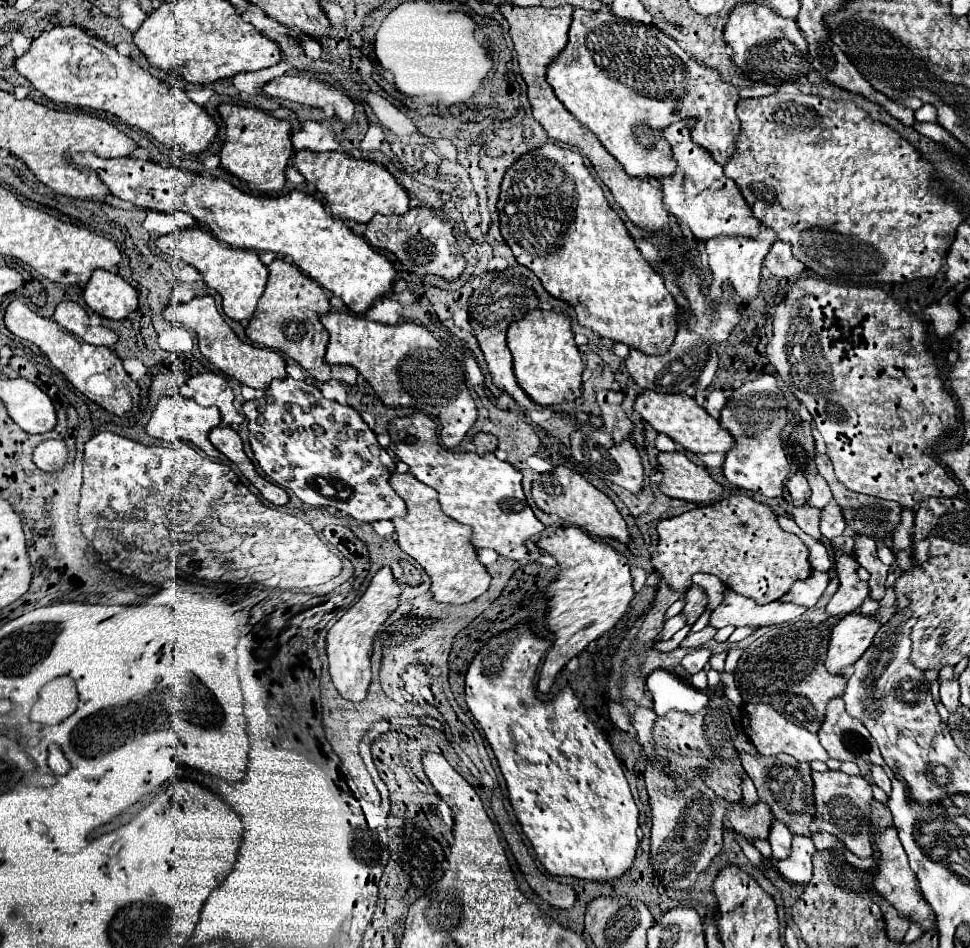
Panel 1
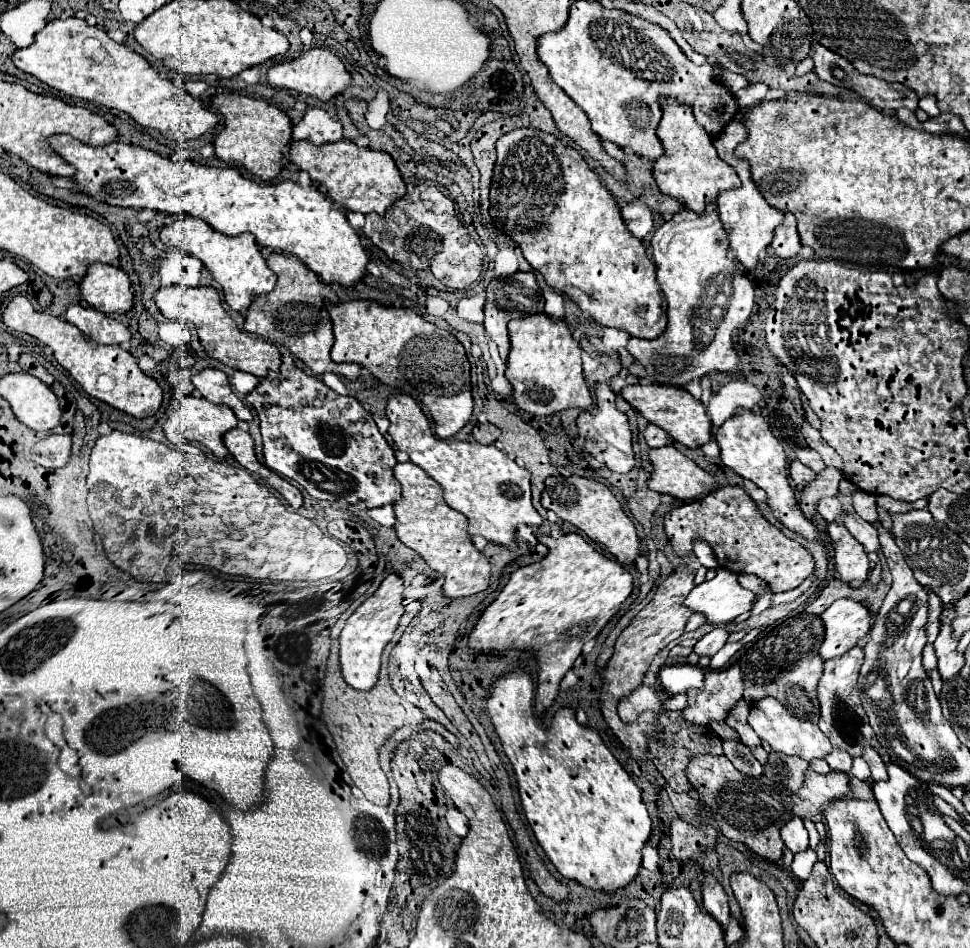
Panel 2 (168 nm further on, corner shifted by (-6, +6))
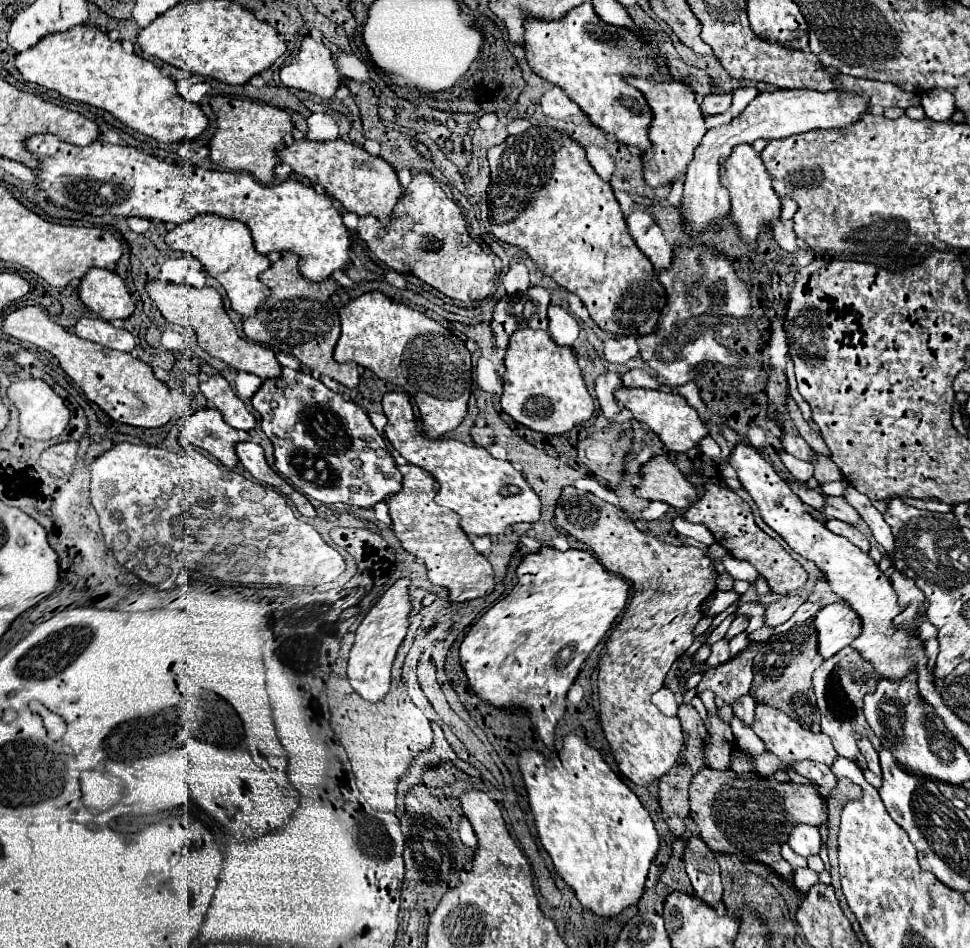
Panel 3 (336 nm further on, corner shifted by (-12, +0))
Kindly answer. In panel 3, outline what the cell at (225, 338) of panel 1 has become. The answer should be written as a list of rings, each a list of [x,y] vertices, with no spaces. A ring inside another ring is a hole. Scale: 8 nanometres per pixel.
[[[152,281],[146,285],[146,291],[150,295],[150,299],[156,303],[156,307],[160,309],[162,317],[170,323],[182,325],[182,327],[190,327],[196,331],[198,335],[198,345],[210,353],[212,357],[228,363],[232,369],[236,371],[246,371],[246,373],[256,373],[262,379],[270,379],[280,375],[282,367],[276,361],[276,355],[258,345],[258,343],[250,343],[248,339],[242,339],[234,327],[234,323],[230,321],[228,313],[224,311],[224,303],[222,297],[216,289],[210,287],[188,287],[188,285],[178,285],[178,283],[164,283],[164,281]]]

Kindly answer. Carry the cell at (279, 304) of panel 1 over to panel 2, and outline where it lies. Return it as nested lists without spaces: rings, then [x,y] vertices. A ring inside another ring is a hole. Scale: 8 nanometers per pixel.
[[[272,253],[266,259],[266,265],[276,273],[278,281],[274,291],[260,295],[252,301],[246,313],[244,329],[248,333],[260,335],[262,339],[284,345],[292,355],[296,355],[300,361],[304,361],[314,375],[322,375],[326,371],[342,375],[346,379],[356,379],[360,373],[360,365],[356,363],[334,363],[330,359],[330,347],[332,347],[332,321],[324,307],[324,295],[330,291],[306,265],[290,255],[284,253]]]

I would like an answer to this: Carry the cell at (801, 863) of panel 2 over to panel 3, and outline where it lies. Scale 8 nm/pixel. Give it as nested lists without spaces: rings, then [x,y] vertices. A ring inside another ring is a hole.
[[[802,867],[802,869],[796,869],[796,871],[794,871],[794,885],[796,885],[802,893],[806,893],[816,881],[818,881],[818,873],[812,871],[810,867]]]

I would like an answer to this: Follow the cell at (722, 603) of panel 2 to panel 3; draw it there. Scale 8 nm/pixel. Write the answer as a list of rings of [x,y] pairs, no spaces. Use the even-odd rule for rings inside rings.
[[[728,589],[728,591],[714,591],[700,607],[702,615],[706,617],[716,617],[720,615],[722,611],[726,611],[728,607],[736,605],[740,601],[740,595],[734,591],[734,589]]]

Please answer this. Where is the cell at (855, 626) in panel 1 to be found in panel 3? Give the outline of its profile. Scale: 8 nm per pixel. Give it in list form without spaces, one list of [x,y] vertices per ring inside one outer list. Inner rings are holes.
[[[844,601],[820,609],[814,617],[814,625],[820,639],[820,655],[824,659],[848,647],[862,633],[862,619]]]

